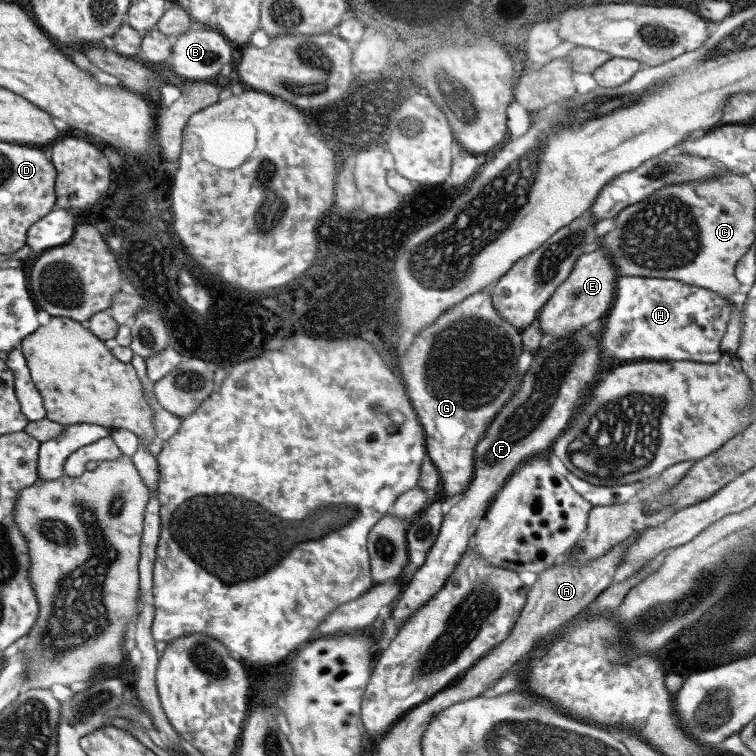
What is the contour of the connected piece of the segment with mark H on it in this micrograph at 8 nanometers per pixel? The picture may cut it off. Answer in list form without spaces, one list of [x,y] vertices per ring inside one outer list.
[[[617,276],[612,303],[602,321],[601,353],[607,360],[690,361],[713,364],[721,359],[719,342],[725,334],[729,313],[733,308],[731,296],[719,296],[712,290],[691,286],[677,279]]]

